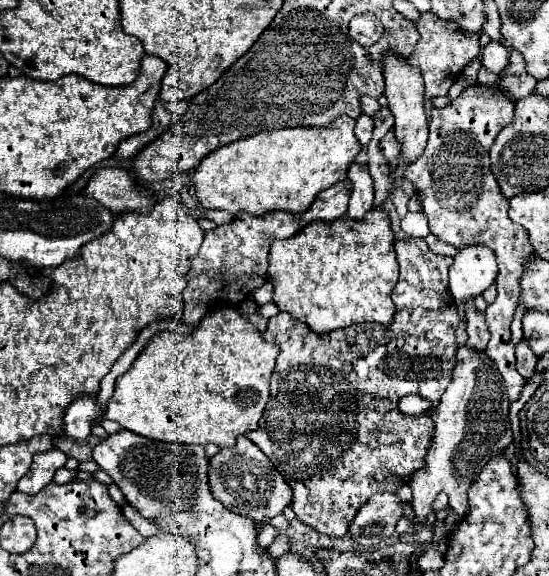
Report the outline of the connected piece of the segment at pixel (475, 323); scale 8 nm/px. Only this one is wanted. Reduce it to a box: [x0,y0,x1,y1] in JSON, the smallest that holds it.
[464,298,490,351]

